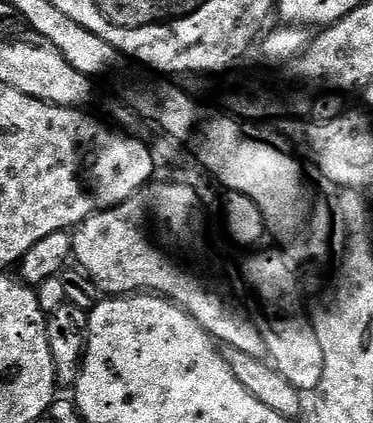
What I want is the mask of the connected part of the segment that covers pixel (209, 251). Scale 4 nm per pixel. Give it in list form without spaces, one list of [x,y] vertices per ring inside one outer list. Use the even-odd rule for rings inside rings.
[[[149,183],[141,192],[135,192],[126,202],[122,202],[116,208],[107,208],[105,212],[96,212],[90,218],[86,218],[77,224],[72,237],[72,256],[77,260],[79,267],[84,275],[89,276],[100,289],[101,293],[107,294],[109,297],[127,296],[129,294],[155,294],[162,296],[166,300],[171,300],[182,310],[186,310],[190,314],[190,318],[194,318],[194,322],[198,322],[198,326],[202,326],[202,330],[206,330],[212,339],[221,345],[229,348],[237,348],[243,350],[245,354],[254,354],[254,358],[259,360],[268,356],[268,347],[260,333],[259,323],[251,315],[248,316],[244,312],[239,312],[232,303],[236,300],[236,284],[232,281],[232,276],[228,273],[228,256],[224,253],[224,248],[220,245],[220,236],[212,229],[212,224],[208,221],[208,212],[204,209],[204,204],[200,201],[200,196],[188,184],[156,184]]]

